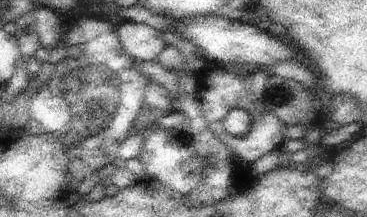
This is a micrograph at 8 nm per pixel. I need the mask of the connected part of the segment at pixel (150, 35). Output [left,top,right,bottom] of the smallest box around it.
[118,19,168,61]

